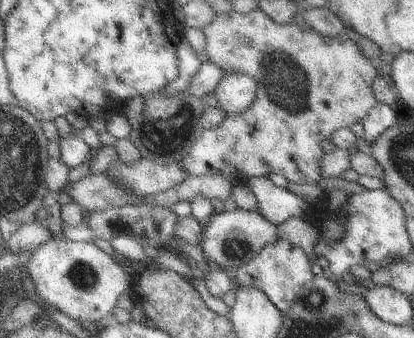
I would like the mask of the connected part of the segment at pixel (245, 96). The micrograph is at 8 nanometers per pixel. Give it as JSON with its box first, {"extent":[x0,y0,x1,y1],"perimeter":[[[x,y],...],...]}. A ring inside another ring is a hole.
{"extent":[214,72,257,114],"perimeter":[[[243,72],[225,73],[214,90],[220,108],[227,113],[241,114],[255,100],[257,80]]]}

